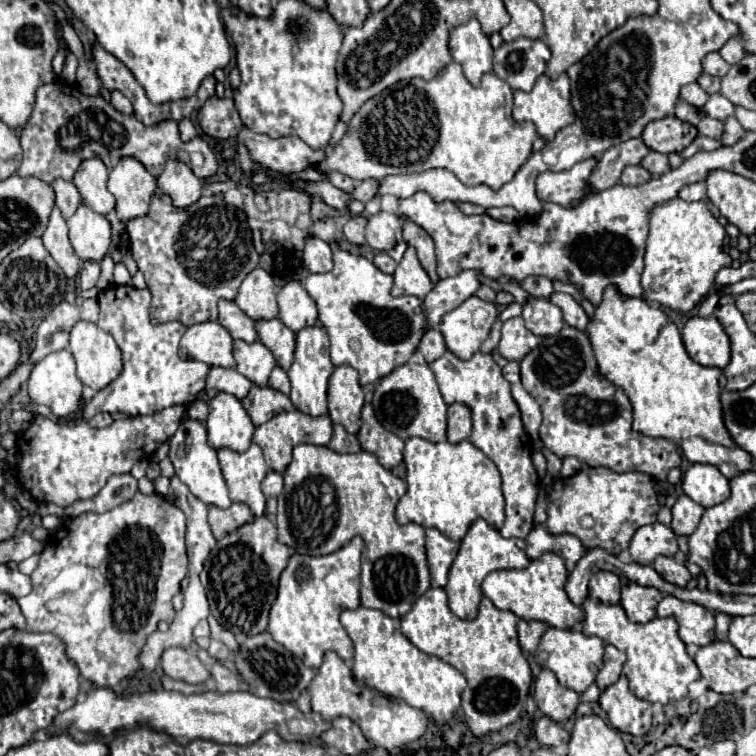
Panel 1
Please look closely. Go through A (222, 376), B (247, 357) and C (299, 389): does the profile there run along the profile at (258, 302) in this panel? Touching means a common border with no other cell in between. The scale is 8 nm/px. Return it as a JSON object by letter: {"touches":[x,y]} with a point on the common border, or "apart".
{"A":"apart","B":"apart","C":"apart"}

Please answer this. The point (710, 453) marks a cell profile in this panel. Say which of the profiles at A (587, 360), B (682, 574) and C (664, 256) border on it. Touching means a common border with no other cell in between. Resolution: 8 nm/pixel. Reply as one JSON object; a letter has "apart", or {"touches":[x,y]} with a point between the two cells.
{"A":{"touches":[629,400]},"B":"apart","C":{"touches":[651,303]}}

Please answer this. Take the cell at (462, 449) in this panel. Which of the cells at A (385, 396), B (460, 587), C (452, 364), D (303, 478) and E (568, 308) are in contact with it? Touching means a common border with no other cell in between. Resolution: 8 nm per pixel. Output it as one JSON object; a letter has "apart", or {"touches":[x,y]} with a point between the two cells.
{"A":{"touches":[425,439]},"B":{"touches":[484,521]},"C":{"touches":[500,477]},"D":{"touches":[396,506]},"E":"apart"}

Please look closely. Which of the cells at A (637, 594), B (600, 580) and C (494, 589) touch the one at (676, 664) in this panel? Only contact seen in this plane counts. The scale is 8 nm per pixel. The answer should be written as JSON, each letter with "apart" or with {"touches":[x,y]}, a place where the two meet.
{"A":{"touches":[630,619]},"B":{"touches":[602,601]},"C":{"touches":[583,614]}}

